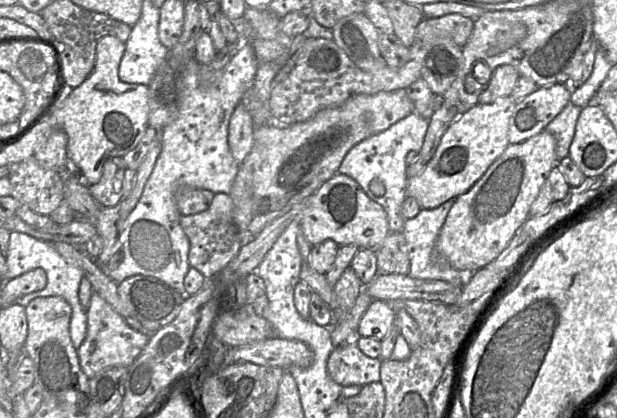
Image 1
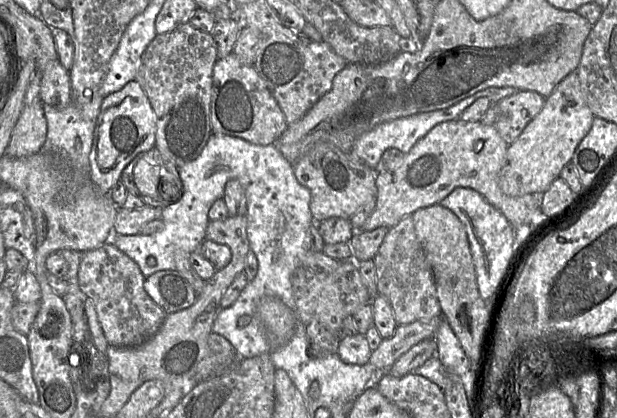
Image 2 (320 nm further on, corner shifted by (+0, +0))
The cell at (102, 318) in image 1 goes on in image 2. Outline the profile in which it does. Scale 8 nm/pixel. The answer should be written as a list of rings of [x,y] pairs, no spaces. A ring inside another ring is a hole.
[[[111,241],[83,253],[78,285],[87,298],[93,301],[109,345],[140,346],[150,340],[162,326],[166,313],[145,291],[145,279],[138,264]]]

